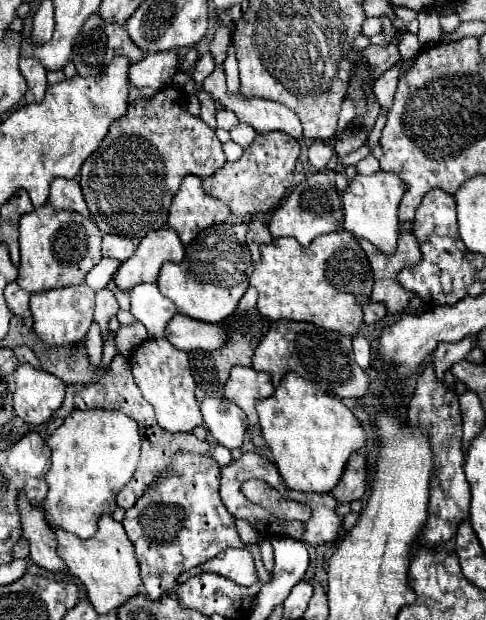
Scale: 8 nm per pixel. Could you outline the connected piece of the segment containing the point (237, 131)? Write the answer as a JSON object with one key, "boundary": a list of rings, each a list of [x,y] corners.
{"boundary":[[[239,123],[235,129],[231,129],[231,139],[245,149],[245,147],[249,147],[253,143],[255,131],[253,131],[253,127],[249,127],[245,123]]]}

